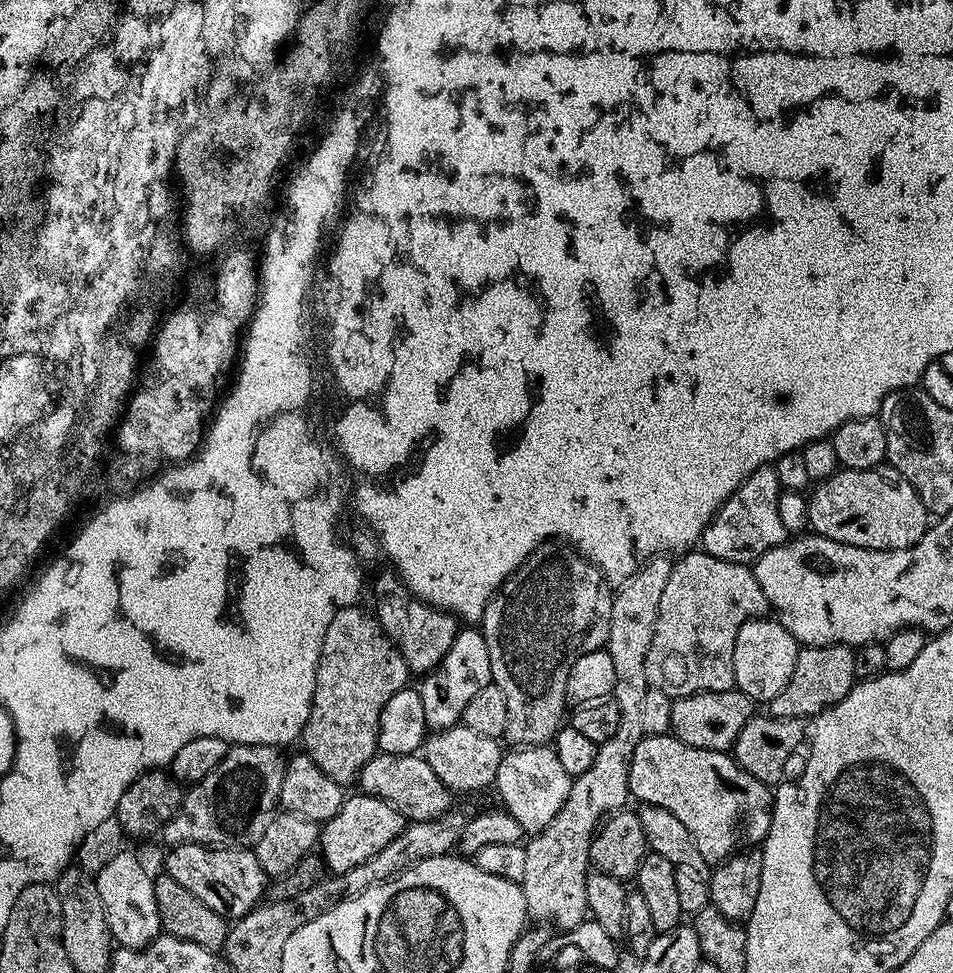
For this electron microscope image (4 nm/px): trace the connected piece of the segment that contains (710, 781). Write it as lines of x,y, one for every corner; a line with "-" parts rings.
671,734
644,735
628,763
628,790
641,805
662,806
690,830
694,846
709,866
724,863
741,850
763,845
772,821
774,792
754,774
746,774
728,752
686,746

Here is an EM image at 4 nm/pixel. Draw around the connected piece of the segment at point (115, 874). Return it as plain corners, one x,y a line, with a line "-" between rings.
120,852
110,857
95,877
98,894
102,894
102,906
106,910
106,922
112,931
113,941
119,947
145,948
161,935
158,902
154,902
154,876
144,869
143,862
134,853

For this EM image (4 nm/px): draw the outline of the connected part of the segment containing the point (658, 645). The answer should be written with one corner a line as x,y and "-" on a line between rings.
703,550
685,551
673,563
666,590
662,590
662,602
658,602
656,633
650,638
650,650
646,650
649,688
657,688
671,698
693,696
699,692
733,691
736,686
734,638
738,638
738,630
742,630
745,622
761,619
769,608
766,594
762,594
762,586
758,586
756,573
749,565
726,562

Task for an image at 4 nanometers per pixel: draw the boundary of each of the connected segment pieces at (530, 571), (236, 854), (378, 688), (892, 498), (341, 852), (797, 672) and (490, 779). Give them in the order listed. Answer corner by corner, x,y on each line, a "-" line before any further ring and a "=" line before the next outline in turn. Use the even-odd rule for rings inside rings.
556,542
542,544
532,551
493,594
484,611
482,631
486,650
490,650
492,683
506,694
503,739
509,740
509,745
534,747
555,741
556,731
566,720
564,707
569,703
566,674
570,674
570,666
581,652
593,652
607,645
613,595
609,581
581,552
=
199,842
178,844
167,849
163,871
174,882
186,886
210,910
227,916
229,921
241,920
244,915
265,899
270,877
262,870
252,848
214,848
=
360,606
339,608
330,622
330,630
326,630
326,638
322,642
322,654
316,671
316,685
314,686
314,698
310,706
310,718
304,727
302,737
303,751
322,766
334,782
342,786
355,781
359,777
362,766
370,757
377,755
378,745
376,734
380,711
402,690
410,680
407,662
403,660
400,650
394,646
394,642
382,630
382,626
376,621
371,611
363,612
=
891,466
837,470
819,481
811,492
807,497
811,531
834,542
893,552
917,544
930,527
930,514
924,508
922,498
918,498
914,486
=
363,794
355,795
349,795
342,810
338,810
334,818
323,821
318,832
318,852
324,861
325,869
332,874
354,870
354,866
378,854
378,850
382,850
390,842
394,842
398,834
402,834
406,823
404,815
385,800
=
827,644
813,648
801,647
798,662
794,662
794,674
790,682
772,700
767,701
766,708
771,715
778,718
815,718
827,708
834,707
858,682
854,670
854,651
846,644
-
809,716
809,717
808,717
=
463,726
433,731
422,745
424,760
438,774
438,778
453,793
476,792
479,788
491,789
496,783
498,766
502,755
500,740
486,738

